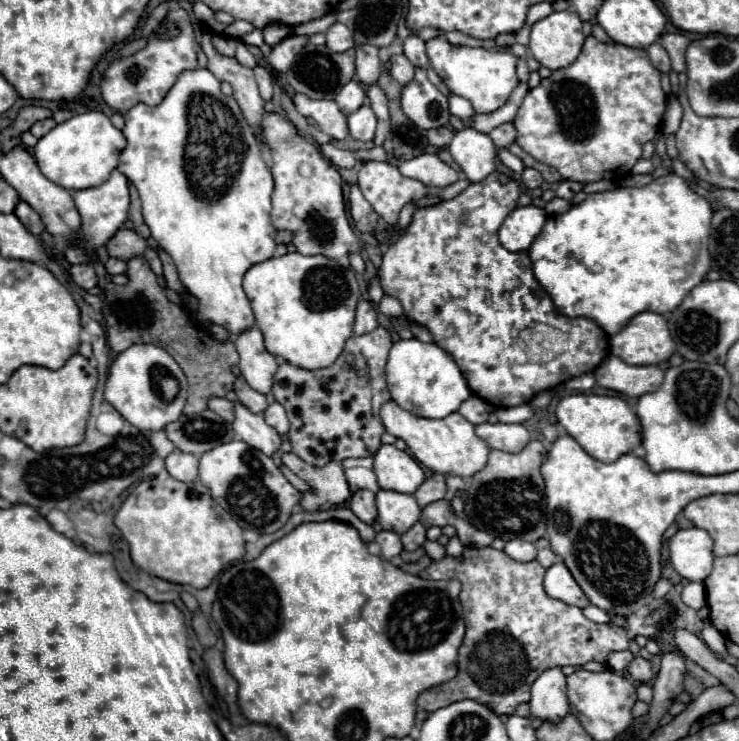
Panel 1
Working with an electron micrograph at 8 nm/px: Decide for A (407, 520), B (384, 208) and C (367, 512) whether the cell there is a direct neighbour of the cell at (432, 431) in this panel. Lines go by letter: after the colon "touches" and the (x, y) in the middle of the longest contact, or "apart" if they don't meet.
A: apart
B: apart
C: apart

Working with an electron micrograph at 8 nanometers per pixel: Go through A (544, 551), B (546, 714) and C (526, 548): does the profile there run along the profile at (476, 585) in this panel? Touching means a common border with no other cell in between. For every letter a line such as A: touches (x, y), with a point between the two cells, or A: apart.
A: touches (540, 564)
B: touches (538, 677)
C: touches (514, 558)

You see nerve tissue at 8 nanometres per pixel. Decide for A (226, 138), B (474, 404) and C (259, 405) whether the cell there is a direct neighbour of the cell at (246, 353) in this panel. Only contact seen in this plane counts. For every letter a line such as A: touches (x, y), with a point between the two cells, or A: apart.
A: touches (242, 331)
B: apart
C: touches (253, 388)

